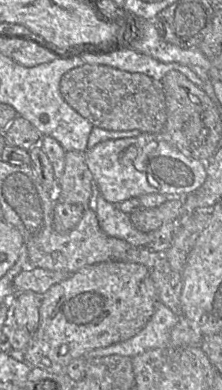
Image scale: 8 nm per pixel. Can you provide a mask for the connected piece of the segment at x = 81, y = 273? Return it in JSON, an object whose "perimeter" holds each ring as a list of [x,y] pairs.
{"perimeter":[[[111,260],[85,266],[68,278],[52,285],[43,295],[39,307],[39,325],[25,348],[24,360],[55,374],[64,374],[69,363],[89,351],[125,341],[139,333],[155,311],[158,300],[148,269],[138,263]]]}

